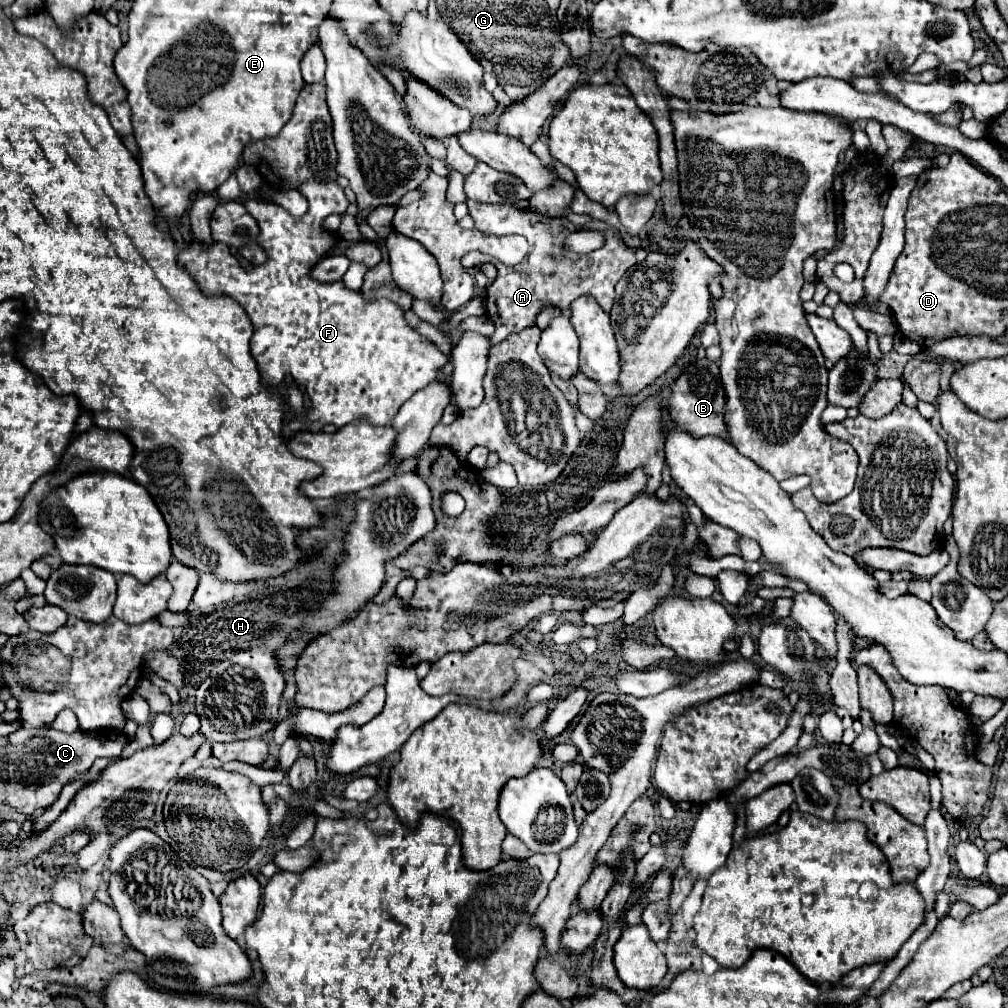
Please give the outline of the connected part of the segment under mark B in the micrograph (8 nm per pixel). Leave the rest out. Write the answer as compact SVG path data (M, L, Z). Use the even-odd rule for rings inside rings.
M697 359L685 371L681 377L673 383L673 395L669 397L669 413L673 421L689 431L693 437L703 435L727 435L727 423L725 423L725 389L719 373L719 365L709 359Z

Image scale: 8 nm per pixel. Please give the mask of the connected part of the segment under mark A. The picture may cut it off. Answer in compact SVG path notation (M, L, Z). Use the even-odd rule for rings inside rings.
M467 201L469 215L475 219L475 227L487 235L507 235L507 233L519 233L527 237L529 241L529 255L515 267L505 267L501 261L483 255L481 251L467 253L463 257L465 263L473 261L487 261L497 267L497 279L485 289L485 305L487 305L487 317L495 325L495 333L489 337L491 345L497 345L503 341L509 333L521 331L529 325L535 325L537 315L545 307L557 307L557 309L569 309L571 303L581 295L591 295L595 301L605 309L611 311L613 297L615 297L615 285L625 275L629 267L637 263L635 253L619 243L619 239L613 235L613 229L609 227L609 233L605 233L605 243L597 251L591 251L587 255L573 253L565 249L565 239L571 231L575 231L575 225L569 223L563 217L545 217L541 213L535 213L531 209L515 209L513 205L487 205L477 201Z

